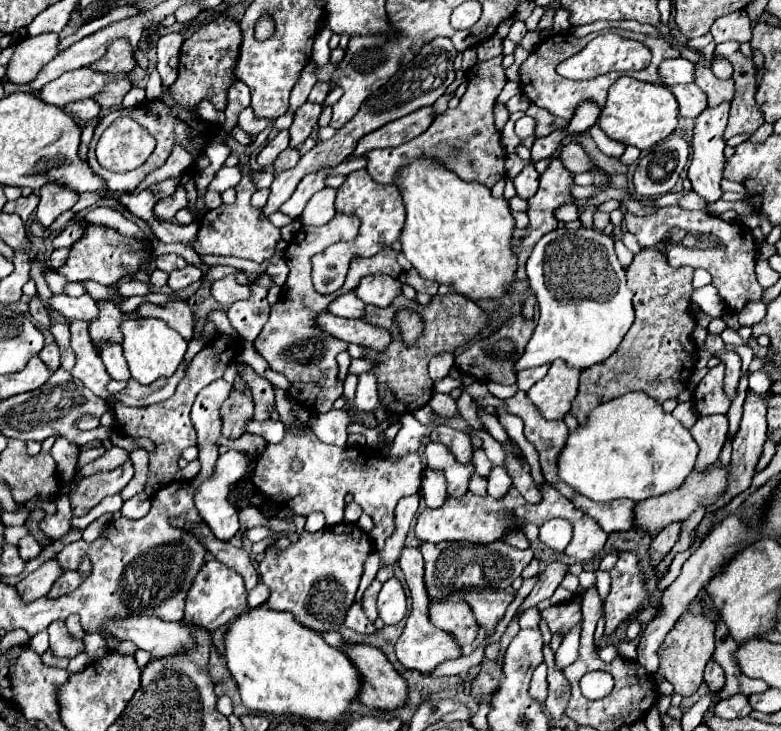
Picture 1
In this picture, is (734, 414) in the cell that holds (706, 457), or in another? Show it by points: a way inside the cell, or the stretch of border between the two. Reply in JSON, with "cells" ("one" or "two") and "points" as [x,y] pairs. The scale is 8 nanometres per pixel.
{"cells":"two","points":[[726,414],[729,423],[729,428],[727,432],[728,437]]}

